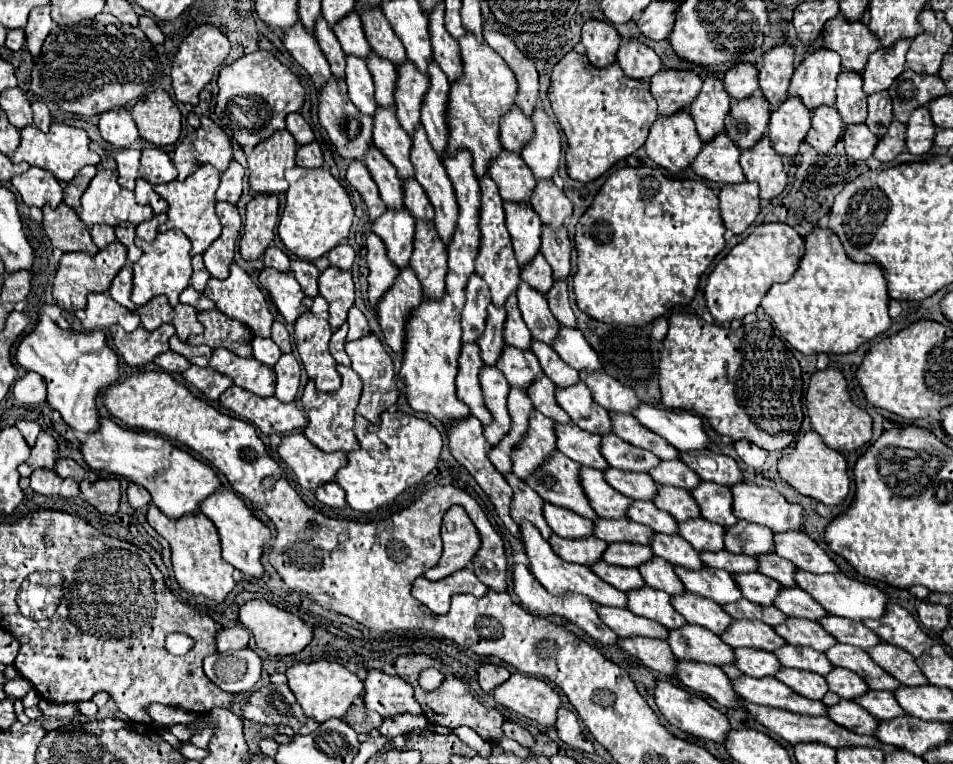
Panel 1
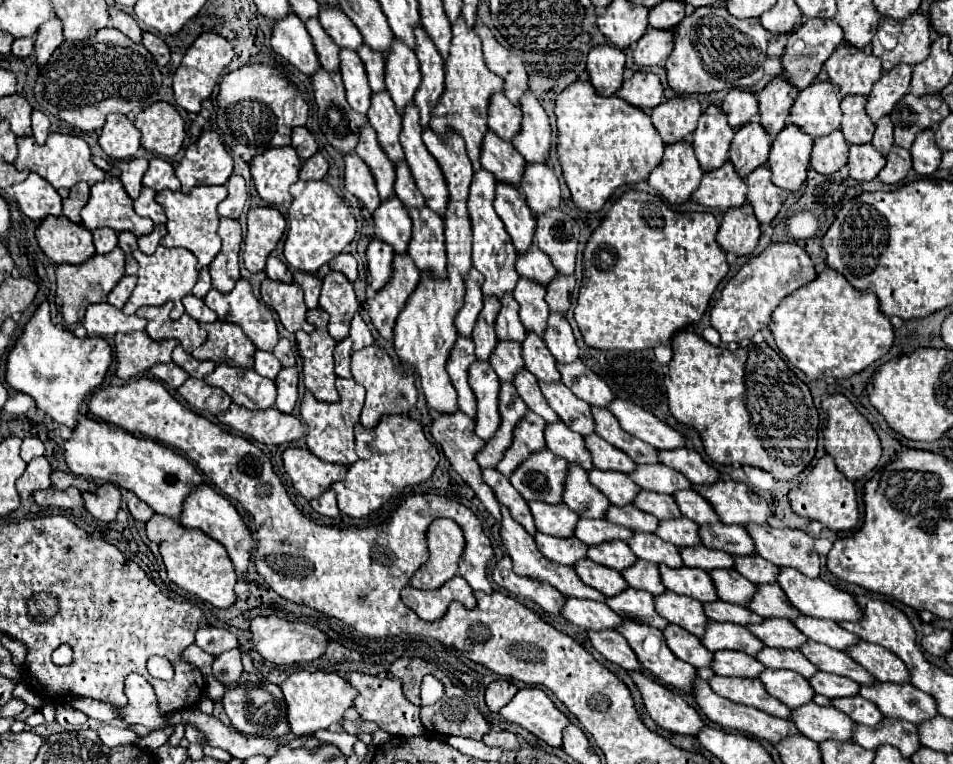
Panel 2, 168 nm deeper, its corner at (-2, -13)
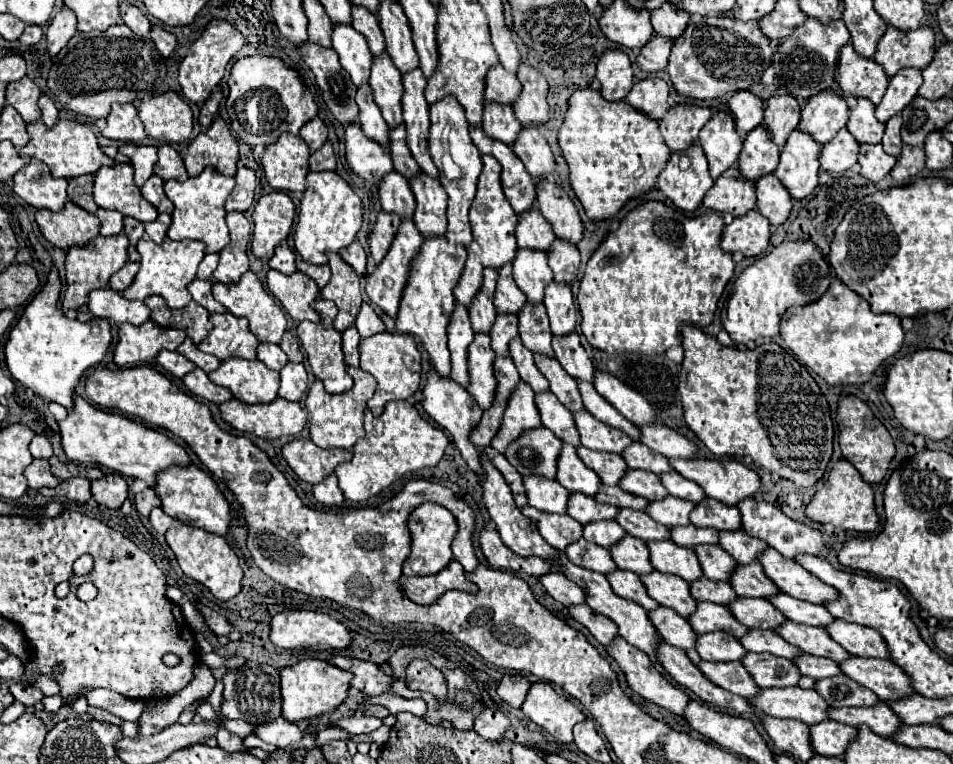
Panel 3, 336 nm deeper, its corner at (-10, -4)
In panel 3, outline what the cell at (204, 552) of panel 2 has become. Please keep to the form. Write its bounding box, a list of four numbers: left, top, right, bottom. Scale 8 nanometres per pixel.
[149,508,243,600]

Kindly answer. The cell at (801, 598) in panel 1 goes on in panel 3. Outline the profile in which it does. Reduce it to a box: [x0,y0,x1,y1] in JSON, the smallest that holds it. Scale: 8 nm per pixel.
[729,564,779,598]

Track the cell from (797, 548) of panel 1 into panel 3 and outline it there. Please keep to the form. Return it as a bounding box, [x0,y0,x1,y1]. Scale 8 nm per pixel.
[737,498,823,558]

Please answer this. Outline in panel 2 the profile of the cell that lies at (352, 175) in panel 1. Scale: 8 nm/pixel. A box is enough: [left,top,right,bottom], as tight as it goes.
[345,153,381,213]

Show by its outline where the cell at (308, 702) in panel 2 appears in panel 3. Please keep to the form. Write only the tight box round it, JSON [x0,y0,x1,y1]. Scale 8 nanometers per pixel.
[279,660,351,722]

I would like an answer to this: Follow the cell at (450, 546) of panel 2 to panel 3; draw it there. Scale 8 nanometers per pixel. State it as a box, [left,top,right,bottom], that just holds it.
[401,502,457,576]

